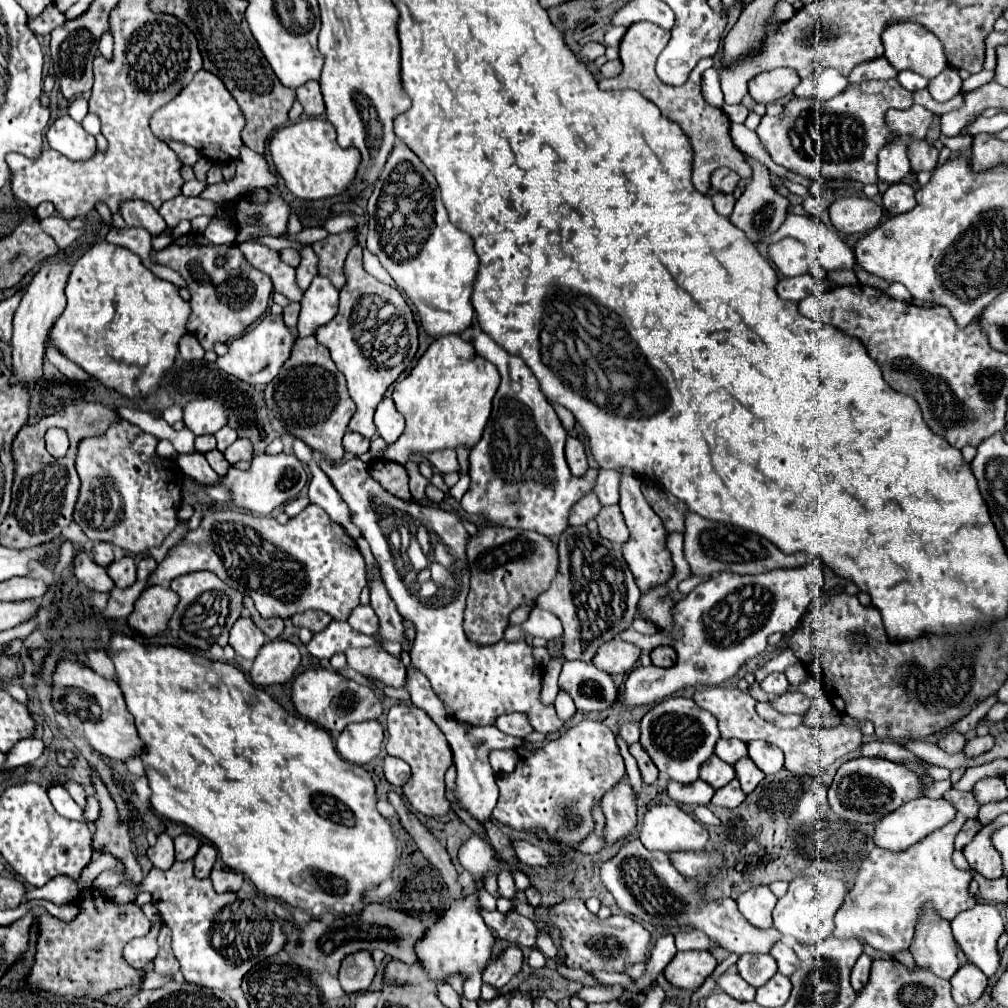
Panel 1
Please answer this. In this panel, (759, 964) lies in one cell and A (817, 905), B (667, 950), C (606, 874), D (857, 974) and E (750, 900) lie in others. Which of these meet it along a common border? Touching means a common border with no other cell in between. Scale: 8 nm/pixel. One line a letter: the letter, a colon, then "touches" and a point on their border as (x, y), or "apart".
A: apart
B: apart
C: touches (755, 953)
D: apart
E: apart

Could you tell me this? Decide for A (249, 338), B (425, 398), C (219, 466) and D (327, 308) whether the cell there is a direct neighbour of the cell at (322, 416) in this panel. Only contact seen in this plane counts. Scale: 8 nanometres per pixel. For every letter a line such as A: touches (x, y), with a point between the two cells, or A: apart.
A: touches (284, 363)
B: apart
C: apart
D: touches (305, 336)

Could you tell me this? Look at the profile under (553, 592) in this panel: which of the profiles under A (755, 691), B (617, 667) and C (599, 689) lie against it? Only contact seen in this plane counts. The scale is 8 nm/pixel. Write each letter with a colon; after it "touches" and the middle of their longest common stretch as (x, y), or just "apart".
A: apart
B: touches (602, 645)
C: touches (578, 659)

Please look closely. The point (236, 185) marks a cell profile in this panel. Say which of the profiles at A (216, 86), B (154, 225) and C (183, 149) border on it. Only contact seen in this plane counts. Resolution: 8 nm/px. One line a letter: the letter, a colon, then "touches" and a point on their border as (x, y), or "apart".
A: touches (239, 152)
B: apart
C: apart

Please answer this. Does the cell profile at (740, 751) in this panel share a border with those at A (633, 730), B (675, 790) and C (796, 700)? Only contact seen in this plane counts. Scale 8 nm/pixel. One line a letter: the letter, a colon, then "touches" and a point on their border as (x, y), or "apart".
A: apart
B: apart
C: apart

